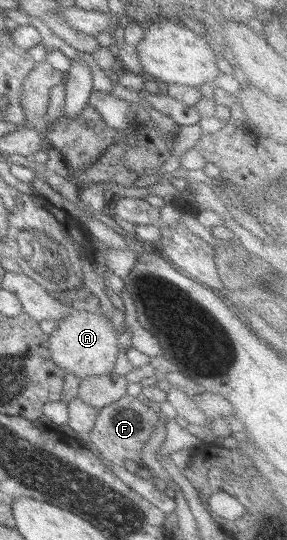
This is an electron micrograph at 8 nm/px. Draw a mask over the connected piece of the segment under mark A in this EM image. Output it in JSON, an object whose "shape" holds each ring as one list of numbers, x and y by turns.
{"shape":[[74,304,70,306,68,316,56,323,54,331,47,337,46,344,50,359,56,367,64,373,83,379,96,375,108,375,112,372,120,346,117,336,110,322,110,316,106,313,102,313,100,309,93,313]]}

